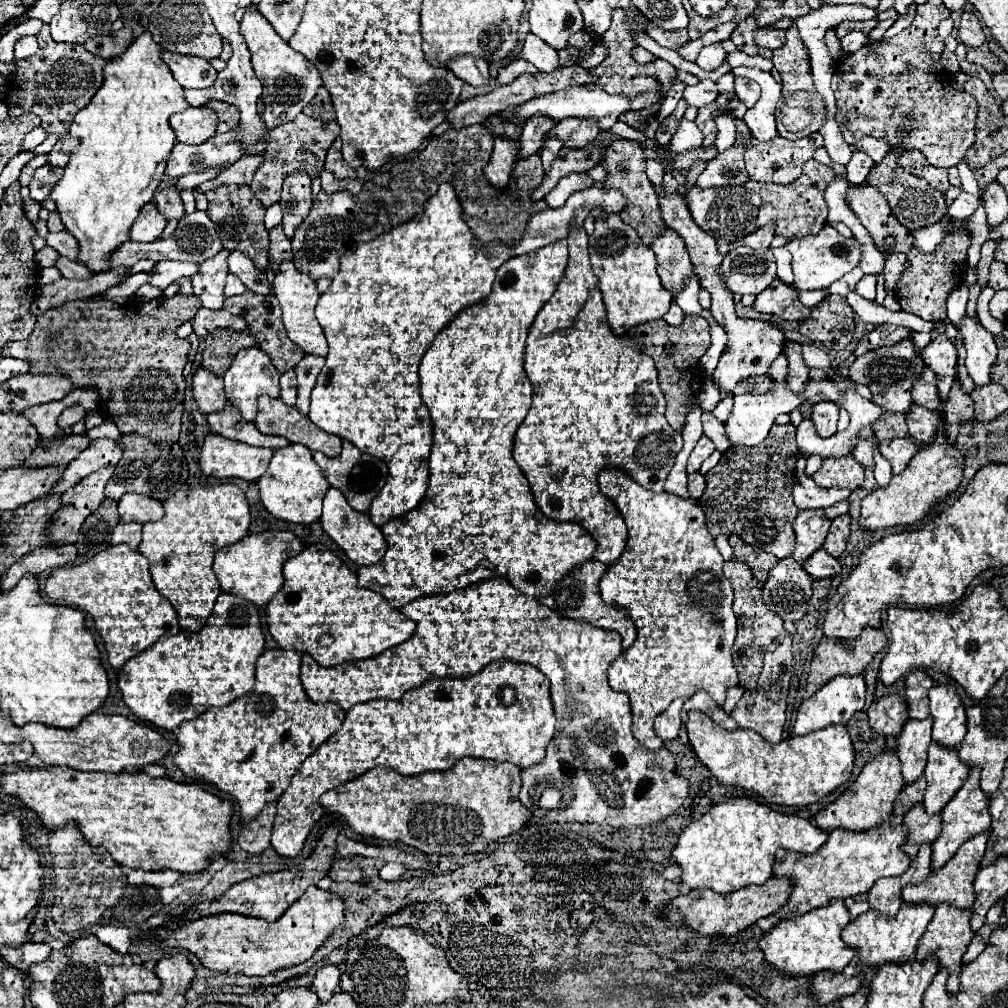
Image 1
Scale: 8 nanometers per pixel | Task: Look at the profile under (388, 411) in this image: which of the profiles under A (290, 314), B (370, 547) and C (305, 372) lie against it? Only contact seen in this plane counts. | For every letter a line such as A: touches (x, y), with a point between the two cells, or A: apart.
A: touches (321, 326)
B: touches (372, 521)
C: touches (313, 387)

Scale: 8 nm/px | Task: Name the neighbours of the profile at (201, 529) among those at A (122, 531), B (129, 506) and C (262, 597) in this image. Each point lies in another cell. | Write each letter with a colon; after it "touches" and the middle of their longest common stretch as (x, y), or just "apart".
A: touches (141, 536)
B: touches (158, 519)
C: touches (215, 554)

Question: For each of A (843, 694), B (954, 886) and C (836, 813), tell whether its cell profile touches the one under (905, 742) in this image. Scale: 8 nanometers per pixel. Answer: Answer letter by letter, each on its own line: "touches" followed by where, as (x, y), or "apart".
A: apart
B: apart
C: touches (900, 767)

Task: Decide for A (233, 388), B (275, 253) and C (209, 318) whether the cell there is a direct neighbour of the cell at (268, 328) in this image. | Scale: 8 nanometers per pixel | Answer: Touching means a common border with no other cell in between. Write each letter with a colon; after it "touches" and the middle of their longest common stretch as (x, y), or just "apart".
A: touches (269, 358)
B: apart
C: touches (237, 314)

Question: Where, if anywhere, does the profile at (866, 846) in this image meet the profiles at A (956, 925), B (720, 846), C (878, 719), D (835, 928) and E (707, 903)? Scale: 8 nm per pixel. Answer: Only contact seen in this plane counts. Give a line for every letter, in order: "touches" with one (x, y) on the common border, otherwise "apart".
A: apart
B: touches (795, 851)
C: apart
D: touches (812, 909)
E: touches (789, 893)

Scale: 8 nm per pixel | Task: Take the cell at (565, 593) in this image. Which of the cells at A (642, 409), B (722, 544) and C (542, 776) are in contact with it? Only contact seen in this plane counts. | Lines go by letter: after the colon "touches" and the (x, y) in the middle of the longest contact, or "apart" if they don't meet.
A: touches (601, 561)
B: apart
C: touches (586, 622)

